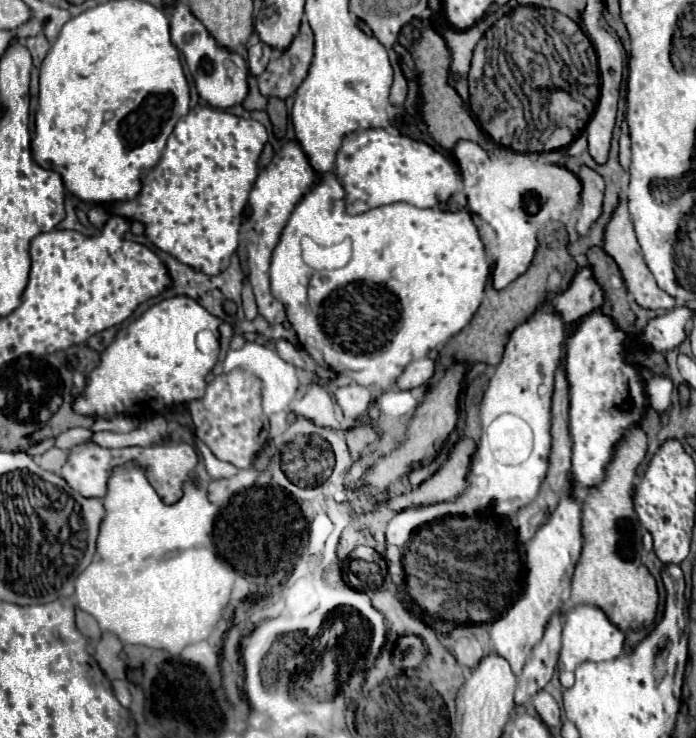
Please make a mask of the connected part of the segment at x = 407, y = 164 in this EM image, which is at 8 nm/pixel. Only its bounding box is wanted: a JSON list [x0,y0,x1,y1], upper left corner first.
[336,129,458,215]

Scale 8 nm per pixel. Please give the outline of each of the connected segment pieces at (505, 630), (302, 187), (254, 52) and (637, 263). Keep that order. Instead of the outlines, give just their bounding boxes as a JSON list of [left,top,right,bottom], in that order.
[[486,495,582,675],[237,141,316,325],[248,43,272,77],[602,199,674,311]]

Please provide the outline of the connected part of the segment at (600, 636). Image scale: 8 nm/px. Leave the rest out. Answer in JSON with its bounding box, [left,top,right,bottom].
[558,605,624,671]

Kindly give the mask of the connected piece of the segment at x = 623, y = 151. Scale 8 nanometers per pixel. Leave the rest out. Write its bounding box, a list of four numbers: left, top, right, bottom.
[620,135,630,171]

